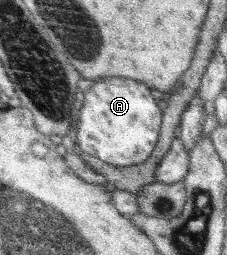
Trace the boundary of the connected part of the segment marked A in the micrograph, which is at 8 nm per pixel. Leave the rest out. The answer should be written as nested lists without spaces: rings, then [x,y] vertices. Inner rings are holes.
[[[121,77],[99,79],[85,91],[84,99],[75,135],[78,152],[94,155],[105,163],[121,167],[137,166],[150,157],[161,137],[161,109],[151,97],[147,85]]]

